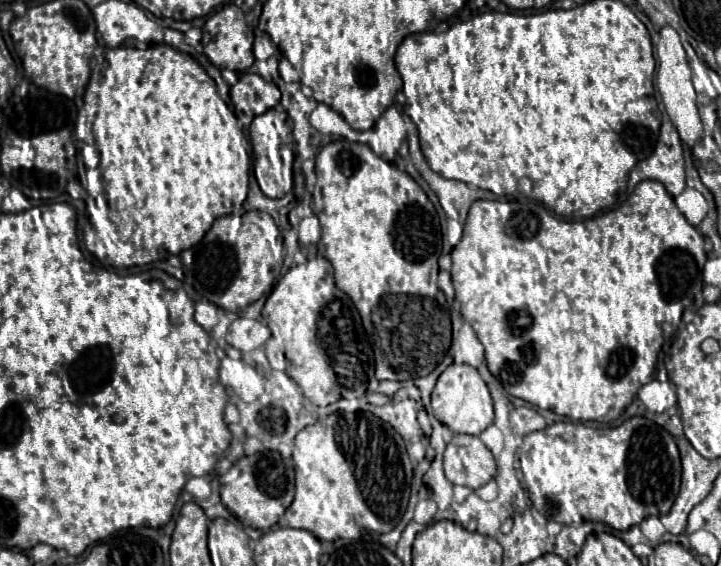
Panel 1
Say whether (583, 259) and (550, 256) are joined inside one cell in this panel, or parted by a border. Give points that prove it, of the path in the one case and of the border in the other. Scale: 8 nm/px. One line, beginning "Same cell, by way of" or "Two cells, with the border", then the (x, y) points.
Same cell, by way of (559, 258)

